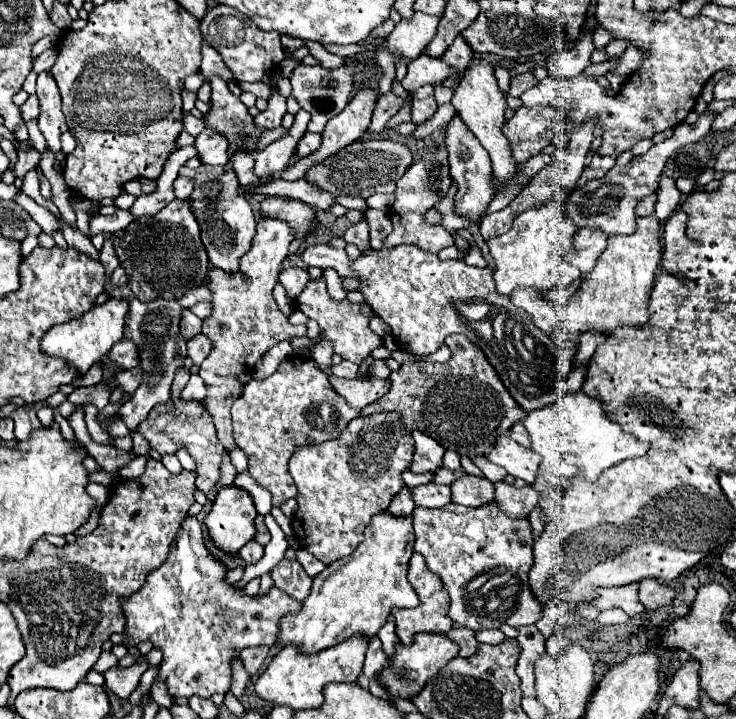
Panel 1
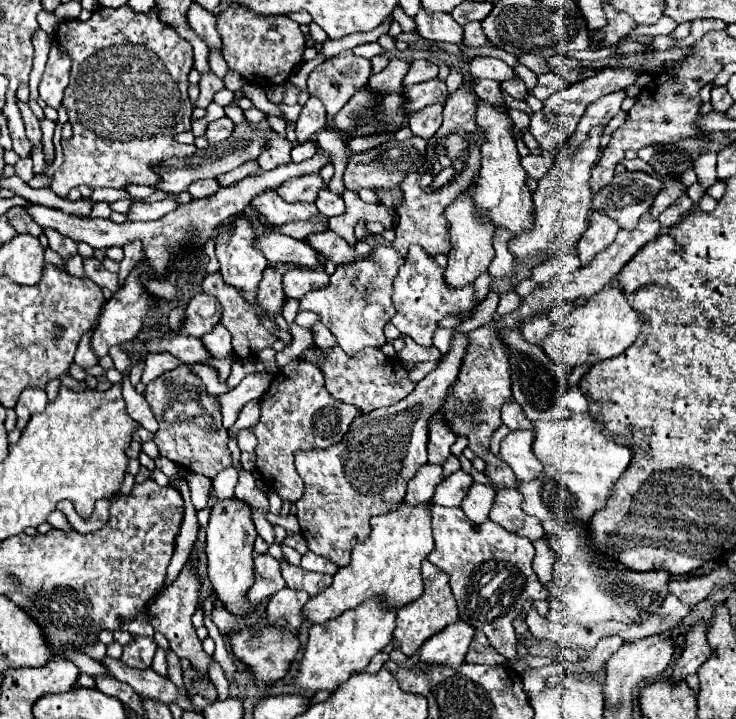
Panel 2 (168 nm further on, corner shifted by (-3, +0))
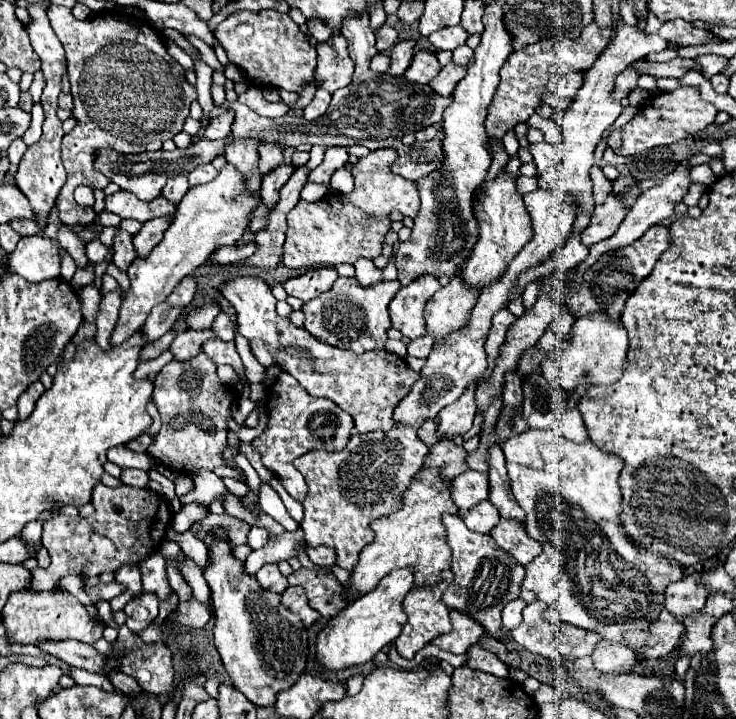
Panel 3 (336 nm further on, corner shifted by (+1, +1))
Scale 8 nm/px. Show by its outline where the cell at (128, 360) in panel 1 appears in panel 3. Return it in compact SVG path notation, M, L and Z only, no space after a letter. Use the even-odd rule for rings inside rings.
M212 339L212 341L206 341L206 343L204 343L202 351L204 351L208 357L212 357L212 361L214 361L217 366L232 365L232 367L240 373L240 383L236 385L236 389L242 391L240 385L246 381L246 377L244 377L244 365L242 365L242 359L240 359L240 355L238 355L238 351L236 351L234 341Z

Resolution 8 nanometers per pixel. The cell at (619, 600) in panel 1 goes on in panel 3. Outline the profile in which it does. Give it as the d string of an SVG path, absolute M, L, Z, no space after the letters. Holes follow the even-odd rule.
M558 439L554 443L550 443L546 447L546 453L544 455L544 461L546 461L546 467L544 471L508 471L510 475L510 481L512 481L512 491L514 491L514 497L518 501L518 505L526 511L526 533L536 539L540 545L542 545L542 553L526 567L526 577L522 581L522 589L528 589L532 593L536 593L536 597L540 601L544 601L548 605L548 609L544 611L544 619L558 625L558 623L570 623L574 627L580 627L584 631L592 631L592 633L598 633L600 639L604 641L614 641L614 643L620 643L620 645L628 645L628 641L624 639L624 633L630 631L630 629L642 629L642 631L648 631L648 627L652 625L652 615L658 613L658 609L662 609L662 603L664 603L664 589L672 583L672 581L678 581L682 579L684 575L684 567L674 561L674 559L668 559L660 553L650 553L648 549L636 545L632 541L632 537L626 533L626 529L622 527L620 523L620 511L622 511L622 491L620 491L620 485L618 485L618 475L624 467L624 461L620 461L616 455L610 455L610 453L604 453L600 451L590 439L584 443L584 445L576 445L568 439Z

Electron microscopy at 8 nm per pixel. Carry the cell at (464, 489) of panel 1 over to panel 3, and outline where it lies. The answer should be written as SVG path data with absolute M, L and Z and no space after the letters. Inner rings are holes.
M490 501L478 503L476 507L472 507L470 511L464 513L466 527L476 533L484 533L484 535L490 535L492 529L498 525L498 521L500 521L500 515Z

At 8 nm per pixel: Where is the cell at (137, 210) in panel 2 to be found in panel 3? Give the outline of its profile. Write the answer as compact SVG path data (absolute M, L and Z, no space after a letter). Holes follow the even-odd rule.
M174 175L174 177L168 179L168 185L164 187L162 195L164 195L166 199L170 199L172 203L178 205L180 199L186 195L188 189L190 189L190 185L188 185L188 175Z

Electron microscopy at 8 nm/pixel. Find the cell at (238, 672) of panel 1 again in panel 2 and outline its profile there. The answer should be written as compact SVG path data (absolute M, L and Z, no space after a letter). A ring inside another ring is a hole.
M270 554L256 556L254 558L254 568L256 568L256 572L254 572L254 584L246 592L246 600L256 606L266 596L272 596L278 590L282 590L286 584L284 584L284 578L280 574L278 560L272 558Z

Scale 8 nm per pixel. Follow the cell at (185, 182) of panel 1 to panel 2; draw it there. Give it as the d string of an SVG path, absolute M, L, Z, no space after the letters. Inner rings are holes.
M196 180L188 186L188 192L192 198L206 198L206 196L212 196L218 188L220 184L216 180Z

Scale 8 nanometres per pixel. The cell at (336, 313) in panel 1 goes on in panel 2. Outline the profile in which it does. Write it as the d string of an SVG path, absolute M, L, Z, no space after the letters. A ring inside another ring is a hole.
M374 244L364 260L356 260L352 266L338 266L330 276L330 284L326 288L306 294L300 300L300 312L316 312L320 316L320 322L332 330L338 346L348 356L354 356L368 346L380 348L386 342L382 328L394 316L392 280L398 272L400 260L402 256L394 248Z

